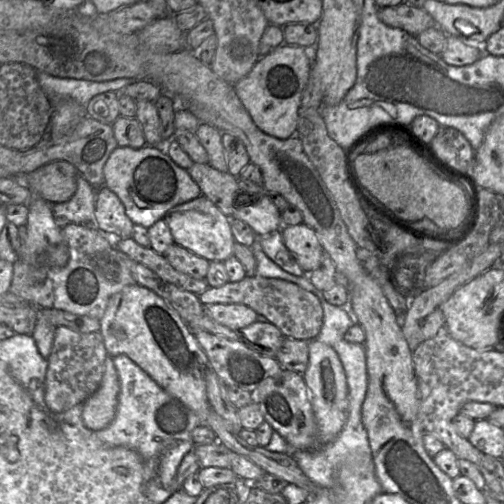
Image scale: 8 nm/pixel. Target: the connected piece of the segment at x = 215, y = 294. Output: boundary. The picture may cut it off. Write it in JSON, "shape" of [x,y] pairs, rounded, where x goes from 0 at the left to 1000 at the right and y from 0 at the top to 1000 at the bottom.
{"shape":[[[488,548],[474,560],[452,560],[437,571],[413,571],[393,585],[405,607],[421,603],[482,603],[512,625],[530,631],[565,669],[617,677],[633,665],[643,617],[635,595],[617,579],[591,565],[546,552]]]}

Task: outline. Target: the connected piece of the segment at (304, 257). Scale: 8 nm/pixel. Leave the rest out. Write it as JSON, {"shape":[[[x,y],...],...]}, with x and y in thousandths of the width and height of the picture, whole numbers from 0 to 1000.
{"shape":[[[597,442],[560,448],[558,460],[567,492],[609,546],[633,532],[645,500],[619,452]]]}

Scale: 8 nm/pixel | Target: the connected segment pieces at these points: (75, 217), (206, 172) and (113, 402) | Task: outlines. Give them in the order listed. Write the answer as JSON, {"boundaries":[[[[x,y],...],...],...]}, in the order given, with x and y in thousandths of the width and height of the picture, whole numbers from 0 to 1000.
{"boundaries":[[[[163,345],[153,353],[153,377],[139,397],[101,405],[119,442],[188,444],[190,375]]],[[[383,323],[373,343],[395,369],[401,387],[458,435],[466,419],[464,395],[472,377],[472,351],[454,341],[433,339],[413,323]]],[[[212,706],[196,770],[165,800],[163,833],[171,849],[196,855],[226,833],[238,776],[236,748],[224,710]]]]}

